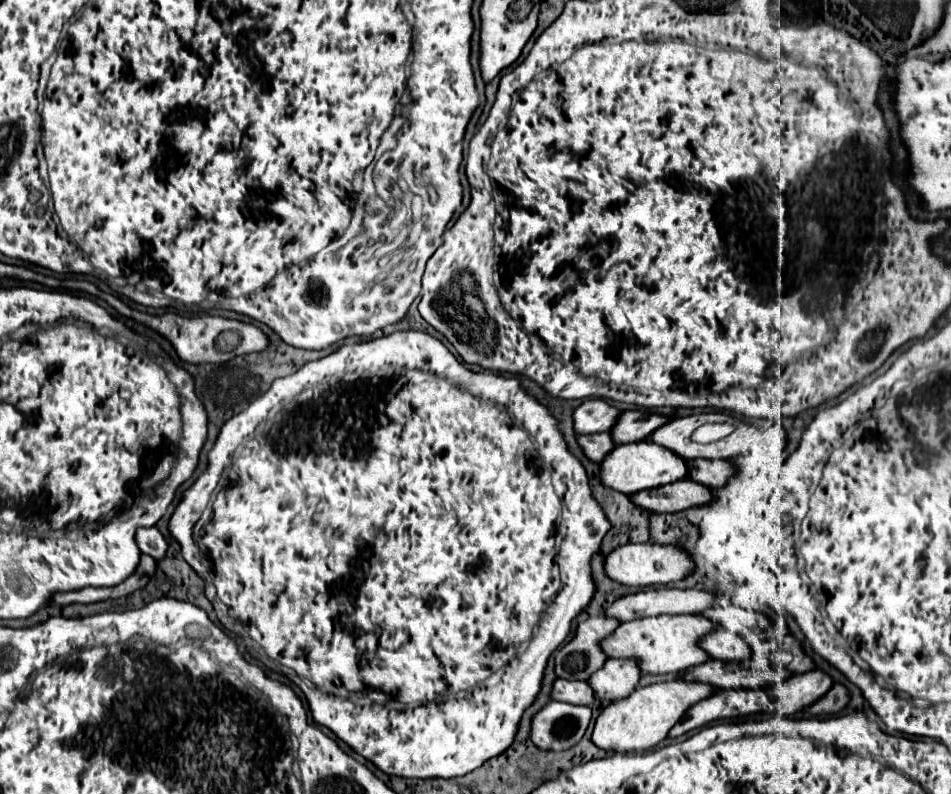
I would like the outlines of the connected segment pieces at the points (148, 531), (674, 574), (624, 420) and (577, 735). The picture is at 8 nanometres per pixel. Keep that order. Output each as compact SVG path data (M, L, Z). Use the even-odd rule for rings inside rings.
M153 526L153 528L139 528L137 530L137 546L143 554L153 556L155 560L161 560L167 552L167 540L163 538L163 534Z
M625 544L623 548L615 548L605 560L605 572L611 576L611 580L623 584L623 586L655 586L655 584L669 584L683 580L687 574L691 574L693 562L687 556L685 550L679 546L657 546L657 544Z
M627 410L621 412L615 426L609 430L615 444L627 444L627 442L641 442L645 440L653 430L657 430L661 424L665 424L669 418L641 412L641 410Z
M551 700L531 718L531 740L541 750L569 750L585 736L589 722L589 706L575 706Z

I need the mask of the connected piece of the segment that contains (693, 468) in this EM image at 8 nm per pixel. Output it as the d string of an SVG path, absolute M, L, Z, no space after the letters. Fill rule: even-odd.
M689 460L689 478L707 488L721 488L733 476L733 466L727 460Z

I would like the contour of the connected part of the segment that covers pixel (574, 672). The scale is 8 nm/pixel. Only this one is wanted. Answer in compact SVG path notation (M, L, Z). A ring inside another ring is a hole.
M591 616L581 622L573 640L555 652L555 676L563 680L587 680L607 660L599 648L599 640L609 636L617 626L619 622L607 616Z

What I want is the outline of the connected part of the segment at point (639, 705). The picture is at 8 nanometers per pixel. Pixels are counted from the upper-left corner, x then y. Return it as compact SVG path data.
M671 680L671 682L659 682L645 688L635 688L631 696L609 704L595 720L593 730L593 742L597 748L603 748L607 752L643 752L657 746L661 740L667 738L673 724L683 716L683 712L697 704L699 700L713 694L713 688L699 682L683 682L683 680Z

